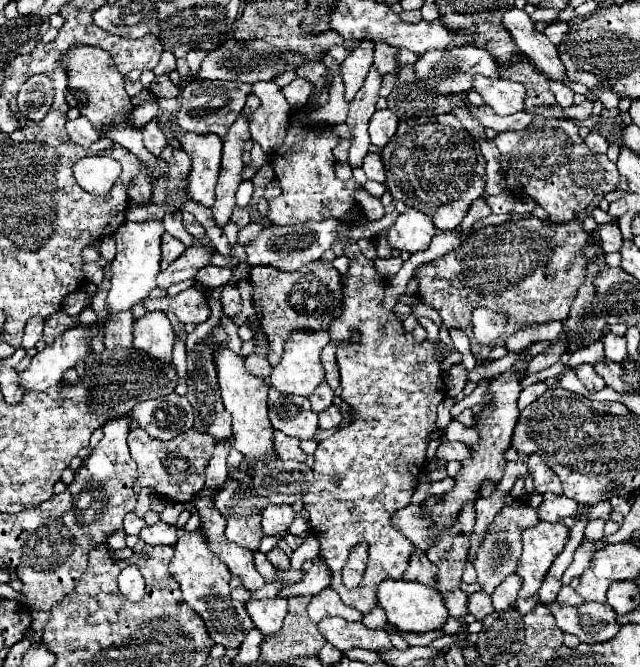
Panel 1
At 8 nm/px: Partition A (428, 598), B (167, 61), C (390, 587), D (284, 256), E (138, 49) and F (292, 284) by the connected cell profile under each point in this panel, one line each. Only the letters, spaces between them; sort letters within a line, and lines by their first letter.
A C
B
D
E
F

